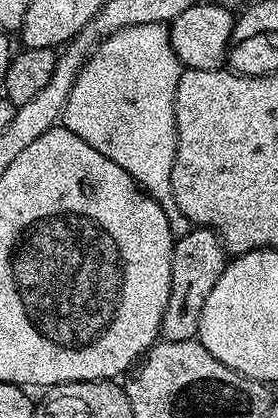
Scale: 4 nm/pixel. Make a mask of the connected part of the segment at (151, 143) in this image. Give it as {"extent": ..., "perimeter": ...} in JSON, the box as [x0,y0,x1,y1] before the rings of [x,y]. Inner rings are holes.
{"extent":[63,23,191,240],"perimeter":[[[148,23],[124,27],[97,44],[93,54],[85,62],[85,68],[77,75],[75,85],[65,102],[63,116],[63,126],[68,131],[87,141],[91,149],[99,149],[103,157],[115,161],[115,165],[126,171],[135,180],[137,186],[154,199],[159,209],[163,209],[174,240],[181,239],[191,230],[189,219],[183,217],[179,205],[175,205],[175,197],[171,189],[171,169],[175,165],[177,148],[175,93],[182,70],[166,24]]]}

